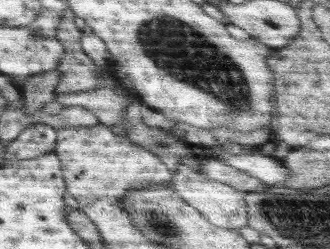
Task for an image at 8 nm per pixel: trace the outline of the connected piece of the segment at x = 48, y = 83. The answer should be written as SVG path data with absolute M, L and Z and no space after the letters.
M57 68L26 78L23 90L20 91L24 100L22 110L26 113L34 113L43 109L46 103L52 102L55 99L55 87L60 78L61 73Z

